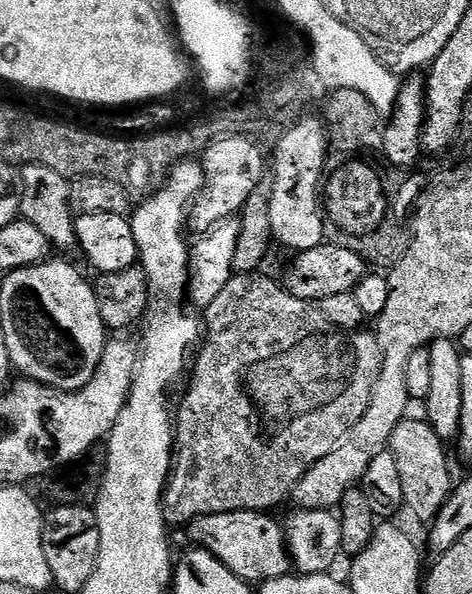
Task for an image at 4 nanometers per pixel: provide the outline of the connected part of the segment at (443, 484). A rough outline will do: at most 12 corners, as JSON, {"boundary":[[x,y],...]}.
{"boundary":[[403,419],[388,451],[404,506],[434,522],[452,492],[447,444]]}

